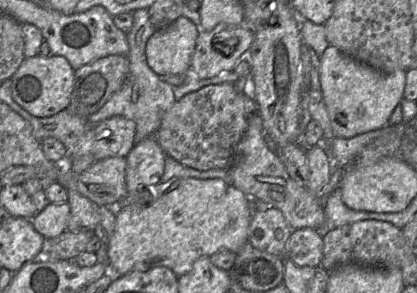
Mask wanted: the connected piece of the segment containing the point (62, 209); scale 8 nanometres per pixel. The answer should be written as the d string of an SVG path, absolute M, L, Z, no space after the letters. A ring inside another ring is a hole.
M68 203L48 204L31 219L34 229L45 239L55 238L67 231L70 215Z

